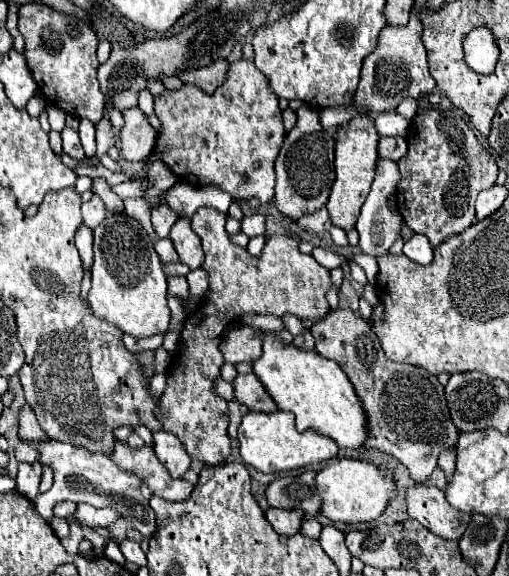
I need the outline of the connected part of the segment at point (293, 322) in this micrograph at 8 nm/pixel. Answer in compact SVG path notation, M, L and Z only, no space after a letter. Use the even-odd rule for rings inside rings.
M285 314L281 320L283 320L283 324L287 326L287 330L289 330L293 336L295 336L295 334L301 334L303 328L305 328L303 322L301 322L297 316L293 316L293 314Z

